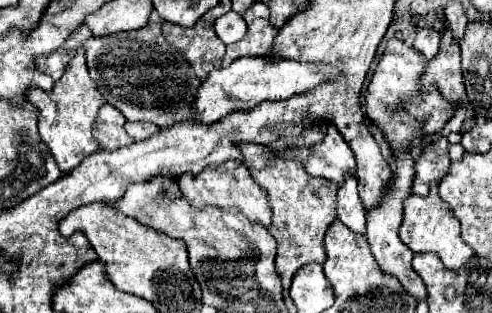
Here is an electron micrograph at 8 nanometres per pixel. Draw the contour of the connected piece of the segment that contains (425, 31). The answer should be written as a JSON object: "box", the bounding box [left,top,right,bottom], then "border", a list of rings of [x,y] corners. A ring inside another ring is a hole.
{"box":[414,28,440,60],"border":[[[420,28],[414,48],[426,56],[426,60],[436,58],[436,52],[440,50],[440,34],[436,28]]]}

